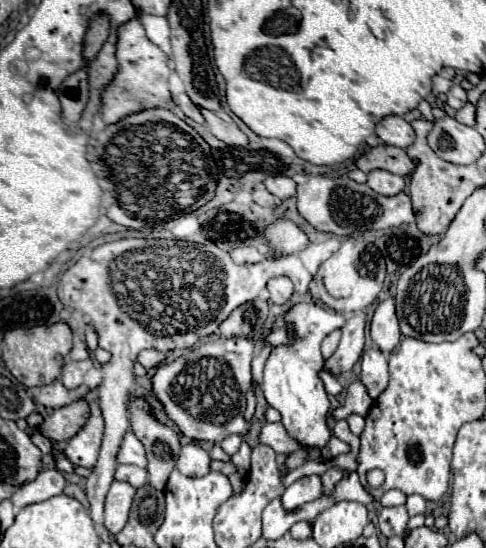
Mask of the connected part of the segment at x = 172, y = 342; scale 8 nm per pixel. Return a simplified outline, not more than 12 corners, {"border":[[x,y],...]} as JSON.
{"border":[[185,240],[101,244],[59,282],[89,316],[105,422],[85,492],[103,504],[145,348],[189,350],[297,254],[235,264]]}

